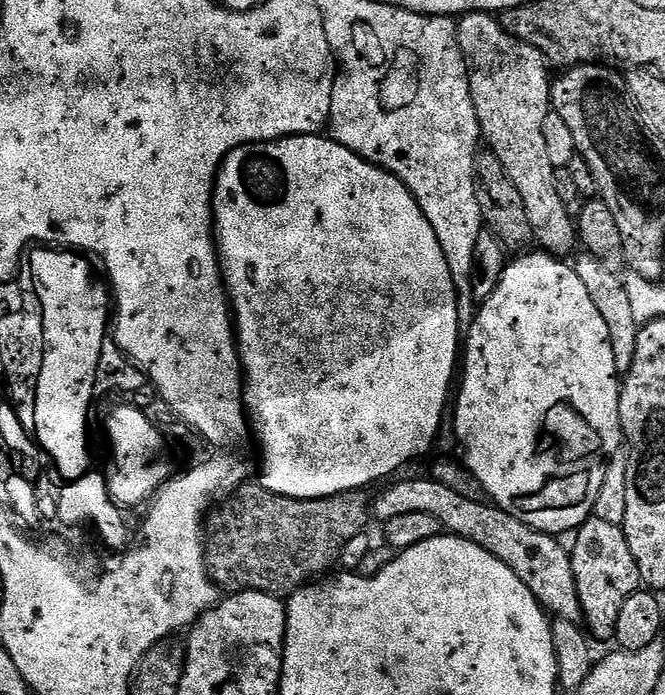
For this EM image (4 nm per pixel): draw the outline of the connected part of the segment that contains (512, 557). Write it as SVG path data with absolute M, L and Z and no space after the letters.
M434 478L400 480L390 485L385 492L374 496L370 512L380 522L398 518L401 514L431 514L442 522L445 533L474 542L482 546L482 550L494 554L494 558L506 562L506 566L510 566L510 570L514 570L514 574L526 582L530 594L536 596L536 601L545 612L566 622L585 623L582 602L578 600L578 582L574 582L572 553L558 544L553 533L534 530L526 526L526 522L518 522L514 514L506 514L506 510L497 508L491 502L470 502L470 498L462 498L462 494L450 490L450 486Z

